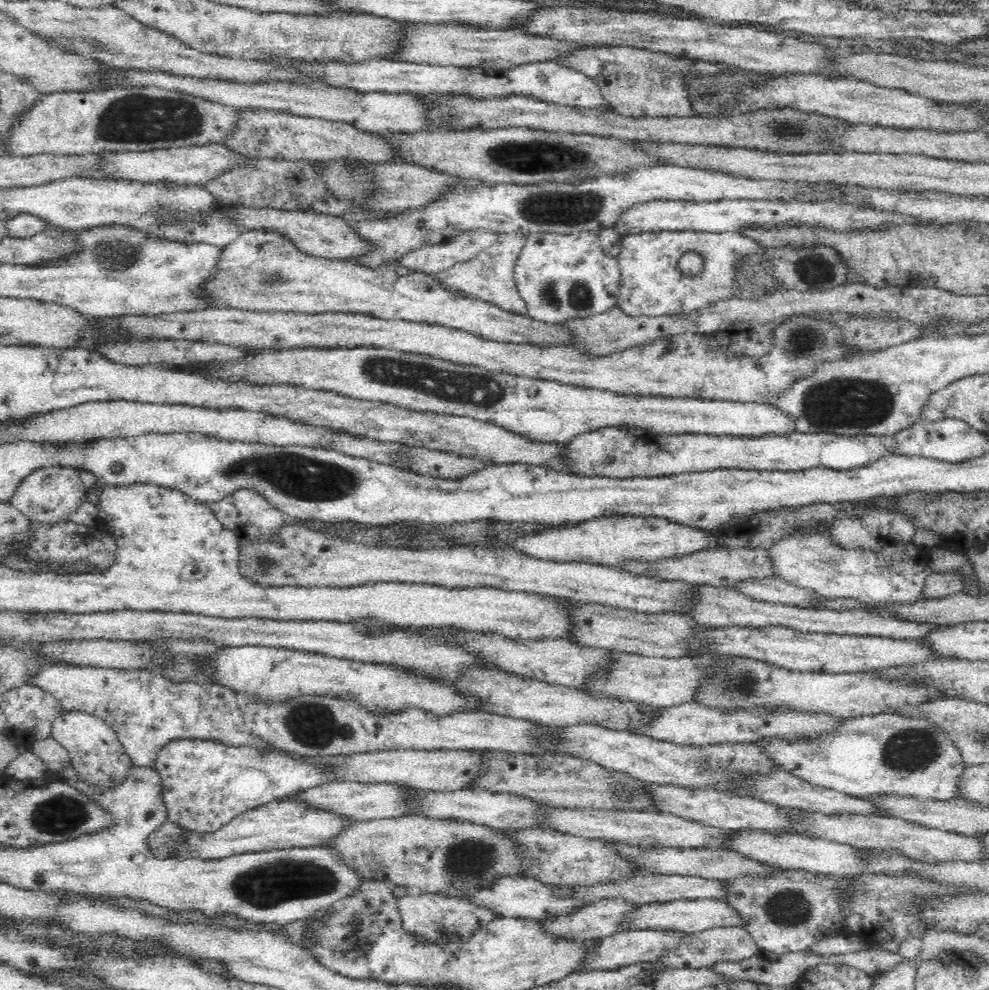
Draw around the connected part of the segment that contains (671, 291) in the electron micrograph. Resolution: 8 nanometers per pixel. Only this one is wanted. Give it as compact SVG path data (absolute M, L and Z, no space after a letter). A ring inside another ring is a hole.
M670 231L634 233L622 240L622 248L617 255L621 268L620 290L618 292L617 307L627 315L676 315L692 312L710 302L718 302L722 298L735 297L740 290L736 282L736 268L744 258L760 258L762 262L769 259L767 251L758 242L748 238L741 232L696 232L696 231ZM686 252L696 252L704 259L704 266L696 276L685 275L679 269L679 260Z

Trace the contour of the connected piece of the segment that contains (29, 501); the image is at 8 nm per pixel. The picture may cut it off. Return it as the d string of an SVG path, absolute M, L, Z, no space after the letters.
M52 466L38 470L36 474L30 474L17 486L15 494L10 499L21 514L26 515L30 521L44 525L57 525L71 520L71 515L82 508L88 500L89 489L82 481L74 468L64 466Z

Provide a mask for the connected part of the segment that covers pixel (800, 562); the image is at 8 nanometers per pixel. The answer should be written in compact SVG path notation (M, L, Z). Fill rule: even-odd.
M829 530L796 533L786 536L768 549L774 577L782 578L820 597L857 598L862 602L888 606L922 599L926 578L933 571L929 566L929 550L912 540L882 546L878 550L844 548L833 540Z

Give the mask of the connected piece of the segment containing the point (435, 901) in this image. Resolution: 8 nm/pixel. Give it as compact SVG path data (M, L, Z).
M440 893L406 895L397 898L397 904L404 930L427 943L438 945L448 945L450 942L468 942L475 930L480 930L502 918L498 912L475 906L462 897L445 896Z

